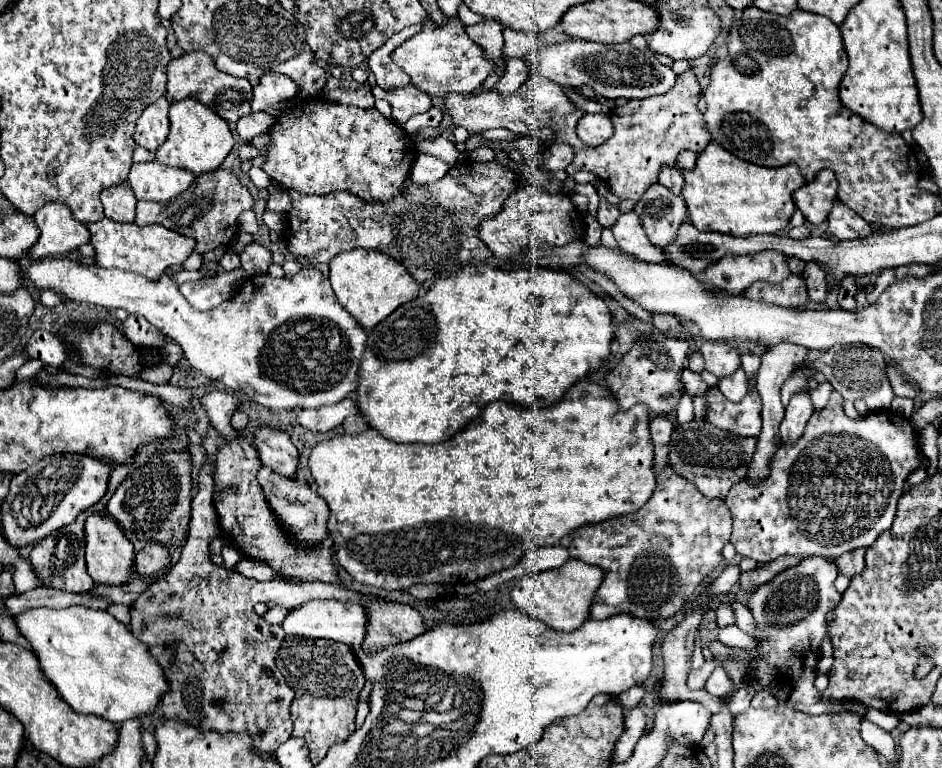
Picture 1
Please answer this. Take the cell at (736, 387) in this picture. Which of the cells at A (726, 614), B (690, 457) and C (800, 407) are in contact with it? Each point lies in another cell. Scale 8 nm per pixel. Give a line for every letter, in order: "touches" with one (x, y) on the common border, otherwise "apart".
A: apart
B: apart
C: apart

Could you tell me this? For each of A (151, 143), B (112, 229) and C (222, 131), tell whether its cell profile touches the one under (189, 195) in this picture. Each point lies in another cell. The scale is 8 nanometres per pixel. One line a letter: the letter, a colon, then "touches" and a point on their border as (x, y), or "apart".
A: apart
B: touches (168, 229)
C: touches (208, 171)

